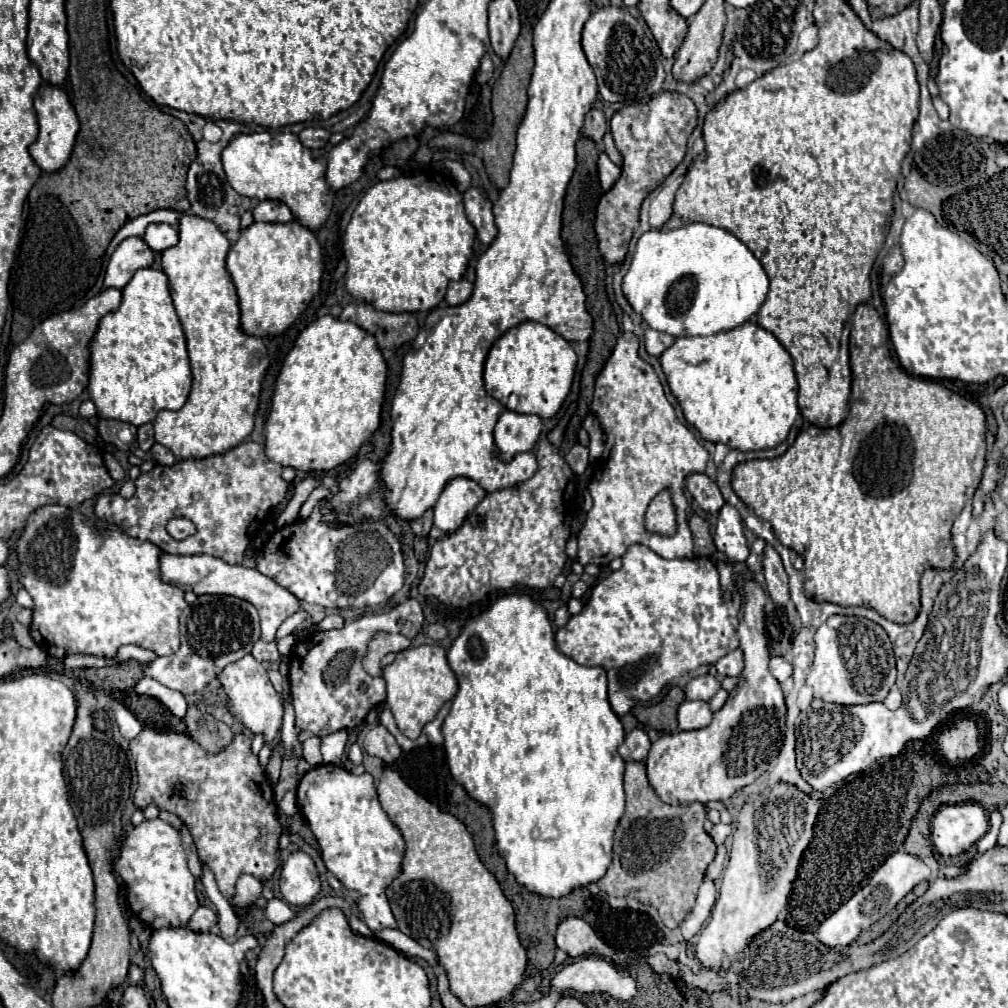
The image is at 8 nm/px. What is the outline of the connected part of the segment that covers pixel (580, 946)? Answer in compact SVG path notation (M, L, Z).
M566 916L556 930L556 946L568 952L572 958L598 954L604 958L614 958L614 948L594 936L588 922L576 916Z

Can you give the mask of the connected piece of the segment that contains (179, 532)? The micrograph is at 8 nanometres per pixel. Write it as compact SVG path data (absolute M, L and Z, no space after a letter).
M174 518L174 520L168 522L166 530L170 532L172 538L176 538L176 540L184 540L184 538L196 534L196 524L194 524L192 520L188 520L188 518Z

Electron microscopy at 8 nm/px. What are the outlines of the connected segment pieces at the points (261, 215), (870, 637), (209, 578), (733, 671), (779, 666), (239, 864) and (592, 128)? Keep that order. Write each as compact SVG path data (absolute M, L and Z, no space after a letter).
M262 200L254 208L254 220L292 220L294 212L282 200Z
M830 616L814 636L816 642L816 656L812 664L812 672L806 678L806 684L814 688L814 698L822 698L826 702L836 704L868 704L880 702L890 692L892 684L896 682L896 662L888 634L882 626L868 618L860 616Z
M162 554L162 578L168 584L174 584L176 588L182 588L184 592L192 590L196 594L226 594L226 596L236 596L242 600L248 600L250 604L256 606L260 612L260 626L262 626L262 638L264 642L276 640L276 630L280 624L292 616L294 612L300 610L300 600L282 588L278 582L272 578L264 576L256 568L246 568L246 566L230 566L220 558L214 556L174 556L174 554Z
M732 650L730 654L726 654L716 662L716 670L720 676L738 676L742 668L744 668L744 658L740 650Z
M774 656L770 660L770 672L778 682L784 682L786 678L792 676L792 664L784 656Z
M144 728L130 742L130 752L138 770L138 788L134 794L136 806L144 808L146 804L154 802L160 810L170 810L182 818L182 822L192 832L200 860L210 866L220 892L228 900L234 896L234 884L240 874L246 872L260 880L268 880L280 862L278 838L282 828L276 816L274 792L258 764L258 758L250 752L250 742L250 736L246 738L246 734L236 734L234 742L216 756L208 756L190 736L176 732L156 732L152 728Z
M590 108L590 112L586 114L586 122L584 122L584 136L590 136L598 146L602 146L602 136L606 134L608 124L606 124L606 116L600 108Z

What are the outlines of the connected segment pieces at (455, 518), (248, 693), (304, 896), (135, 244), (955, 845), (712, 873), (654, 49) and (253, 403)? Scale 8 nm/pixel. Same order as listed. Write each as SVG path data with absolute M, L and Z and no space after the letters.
M470 478L448 480L434 504L434 526L452 534L484 496L486 492Z
M246 654L242 660L228 664L220 676L218 676L224 692L226 692L226 708L228 712L242 724L246 726L252 734L262 734L264 736L264 744L272 744L274 738L280 734L282 728L282 700L278 696L278 692L274 690L266 668L254 660L252 654Z
M294 852L282 866L280 892L290 906L306 908L320 894L322 884L314 860L306 852Z
M126 238L114 250L108 262L104 288L124 288L136 270L150 268L154 262L154 252L144 238Z
M976 802L948 804L934 814L930 830L938 854L960 854L986 834L988 818Z
M718 850L714 862L712 862L712 864L708 866L708 870L706 870L706 876L708 876L708 878L716 880L716 878L720 876L720 872L723 872L724 868L724 858L726 858L726 850Z
M604 6L604 8L594 10L582 30L582 48L596 74L598 92L600 92L602 100L606 100L606 102L642 102L660 92L662 82L664 82L660 48L658 48L658 44L650 44L644 28L638 24L638 20L626 8Z
M184 214L180 218L178 244L162 252L162 270L170 280L170 294L188 340L188 354L194 378L186 404L176 412L162 410L154 420L156 442L172 450L172 454L178 460L200 460L208 456L222 456L252 434L254 414L260 404L262 380L270 364L270 354L264 346L264 340L260 336L250 336L242 330L238 294L226 270L228 250L230 250L228 238L212 222Z

